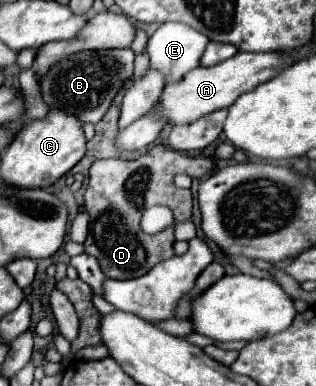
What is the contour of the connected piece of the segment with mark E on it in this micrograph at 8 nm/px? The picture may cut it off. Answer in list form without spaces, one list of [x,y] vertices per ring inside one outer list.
[[[162,23],[148,41],[150,65],[166,75],[166,81],[178,81],[198,61],[208,45],[208,37],[186,23]]]

